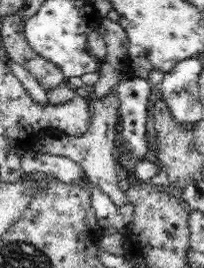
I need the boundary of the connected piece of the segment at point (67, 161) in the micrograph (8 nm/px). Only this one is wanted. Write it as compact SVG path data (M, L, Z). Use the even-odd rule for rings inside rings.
M39 154L37 158L21 158L21 169L25 173L41 171L53 173L63 183L77 185L83 177L84 170L76 162L66 156L54 154Z

